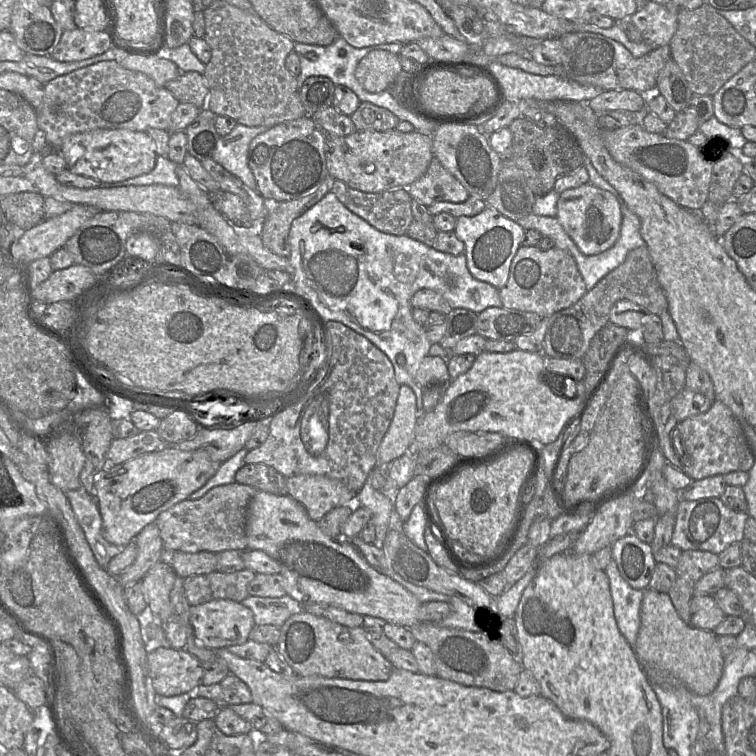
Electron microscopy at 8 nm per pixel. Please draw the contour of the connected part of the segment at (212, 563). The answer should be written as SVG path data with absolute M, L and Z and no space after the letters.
M163 550L161 560L169 564L182 579L217 571L217 553L209 551L188 553Z

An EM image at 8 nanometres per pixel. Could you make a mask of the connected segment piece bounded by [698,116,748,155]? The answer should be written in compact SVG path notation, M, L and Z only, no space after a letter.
M714 116L700 124L698 130L710 139L709 155L717 152L718 148L741 150L748 141L740 129L730 127Z

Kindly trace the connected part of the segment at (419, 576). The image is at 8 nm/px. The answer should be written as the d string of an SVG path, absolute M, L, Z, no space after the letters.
M388 530L382 549L386 557L389 558L389 565L392 569L409 582L434 592L457 597L473 609L482 611L485 616L499 616L496 614L498 596L490 595L478 583L465 579L460 573L451 573L436 564L427 551L423 551L416 546L404 532Z

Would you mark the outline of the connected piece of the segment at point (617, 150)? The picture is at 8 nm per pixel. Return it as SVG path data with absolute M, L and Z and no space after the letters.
M641 124L600 130L600 136L615 161L653 183L679 206L690 211L700 211L708 200L714 159L704 157L704 152L688 141L647 132Z

